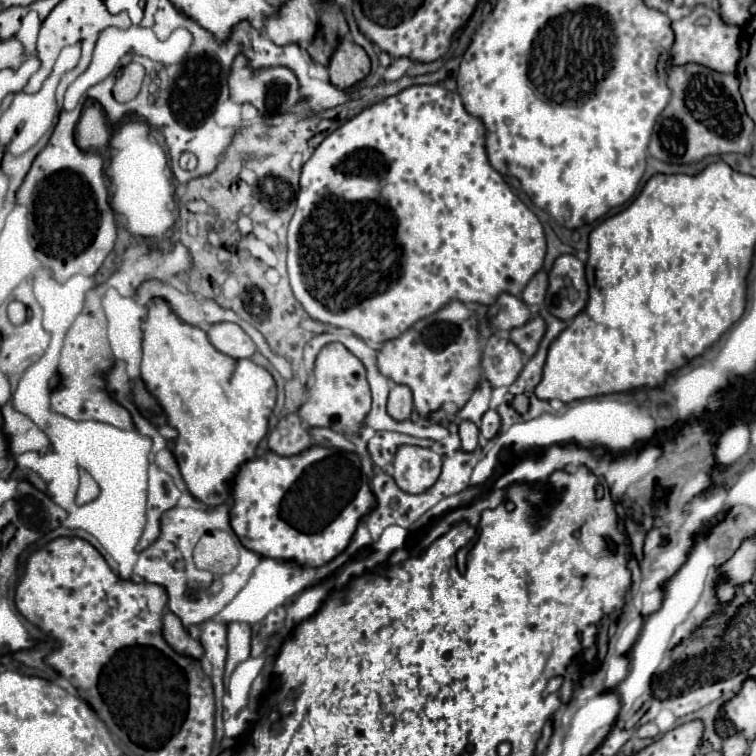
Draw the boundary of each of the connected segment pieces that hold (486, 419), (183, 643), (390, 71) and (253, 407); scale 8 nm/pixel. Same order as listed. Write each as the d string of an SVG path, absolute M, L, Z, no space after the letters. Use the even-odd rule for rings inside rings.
M489 409L489 411L483 415L481 427L479 427L481 435L483 435L485 439L493 439L493 437L499 433L499 427L501 427L499 413L497 413L497 411L493 411L493 409Z
M171 611L165 613L165 617L163 617L163 637L171 645L171 649L177 651L179 655L185 655L185 657L191 657L197 661L203 657L201 643L185 631L179 617L173 615Z
M399 57L399 59L395 59L395 61L385 69L385 73L383 73L383 81L397 81L397 79L401 79L401 77L405 75L405 71L407 71L411 65L413 65L413 61L407 59L407 57Z
M155 299L149 307L149 315L143 323L143 363L141 377L147 389L157 397L167 413L169 425L177 429L175 459L183 481L193 497L205 505L217 505L229 495L235 473L243 463L255 457L259 441L267 435L269 417L275 407L275 381L267 369L255 365L249 359L233 359L219 353L207 339L205 331L181 323L165 301Z

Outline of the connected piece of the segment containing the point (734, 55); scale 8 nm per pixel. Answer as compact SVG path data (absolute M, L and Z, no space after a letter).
M697 5L689 17L673 21L671 27L673 27L675 36L671 48L672 65L681 66L687 63L696 63L705 65L705 67L713 67L713 71L735 73L737 61L741 57L739 41L737 41L737 25L729 25L721 19L721 15L717 11Z

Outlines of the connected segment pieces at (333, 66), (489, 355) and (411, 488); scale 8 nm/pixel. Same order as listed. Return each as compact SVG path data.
M345 39L339 43L335 55L329 61L329 77L337 89L349 89L351 85L365 79L371 71L371 61L363 47Z
M497 335L489 337L483 349L483 373L493 387L509 387L521 375L525 363L521 349L509 339L501 339Z
M401 447L393 459L395 483L407 493L423 493L435 485L441 475L441 457L423 447Z

